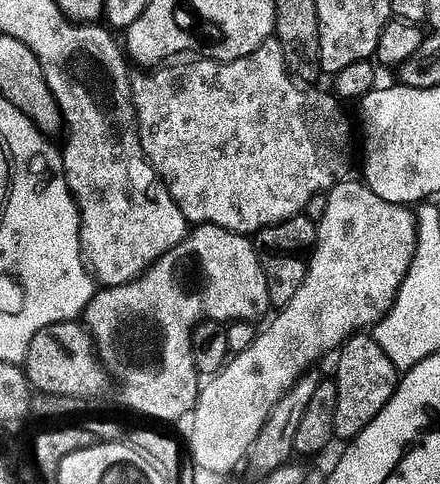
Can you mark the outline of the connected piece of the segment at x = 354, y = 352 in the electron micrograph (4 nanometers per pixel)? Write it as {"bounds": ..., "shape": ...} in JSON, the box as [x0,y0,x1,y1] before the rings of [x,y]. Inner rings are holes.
{"bounds":[333,332,401,442],"shape":[[[363,332],[351,336],[337,357],[339,360],[333,373],[337,388],[333,433],[337,440],[351,442],[382,412],[397,392],[401,374],[376,339]]]}

